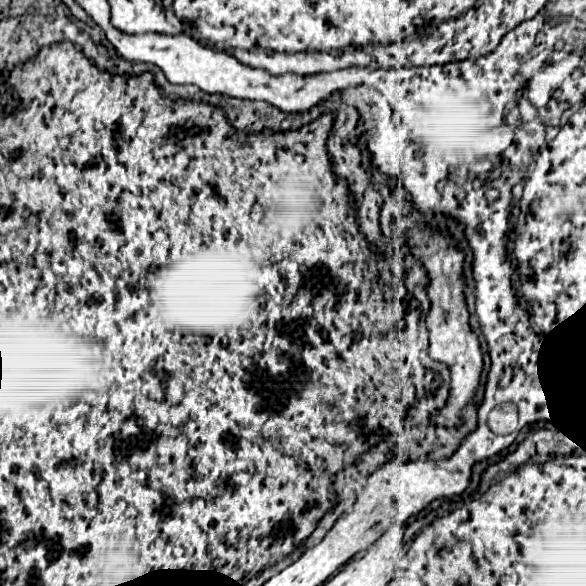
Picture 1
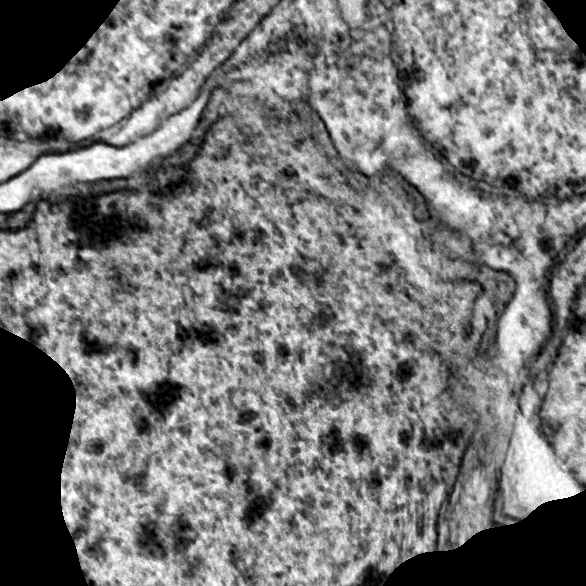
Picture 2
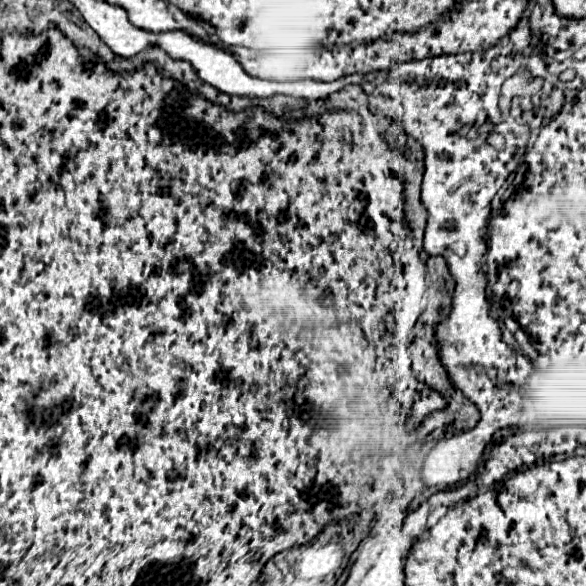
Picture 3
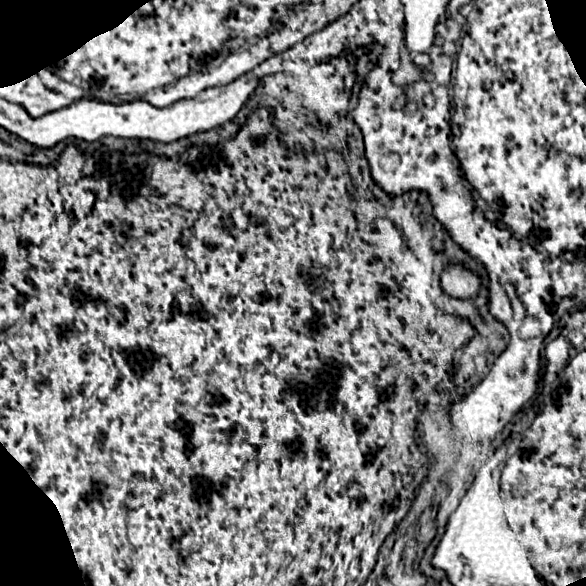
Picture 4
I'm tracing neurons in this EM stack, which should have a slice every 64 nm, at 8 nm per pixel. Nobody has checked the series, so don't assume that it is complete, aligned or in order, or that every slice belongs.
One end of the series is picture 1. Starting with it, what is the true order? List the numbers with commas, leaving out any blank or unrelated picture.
1, 4, 2, 3

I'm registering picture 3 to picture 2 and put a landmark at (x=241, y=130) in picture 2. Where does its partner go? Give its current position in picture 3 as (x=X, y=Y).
(x=352, y=132)

